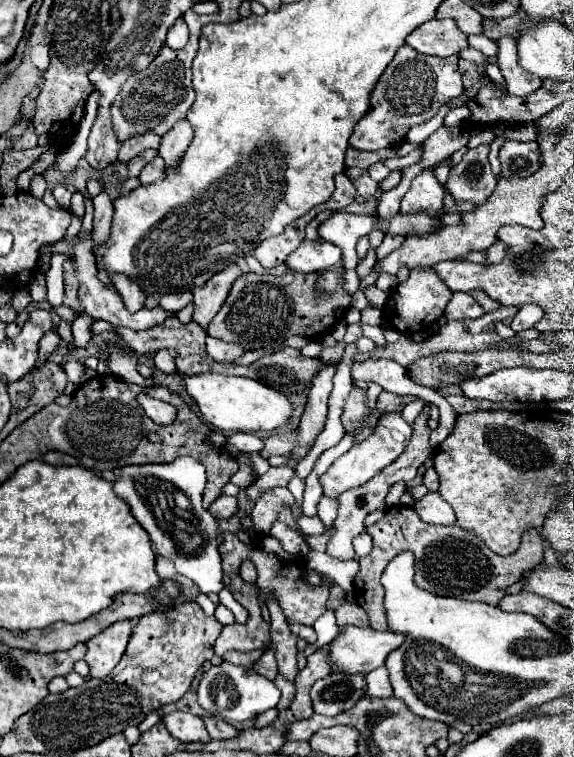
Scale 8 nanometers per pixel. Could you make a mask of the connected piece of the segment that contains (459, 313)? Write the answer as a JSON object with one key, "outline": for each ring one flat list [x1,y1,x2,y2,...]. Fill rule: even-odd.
{"outline":[[454,294,448,308,445,310,445,316,448,321,460,320,460,318,480,318,484,314,482,306,468,294]]}

